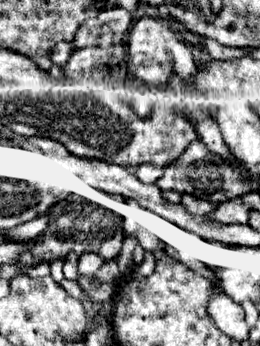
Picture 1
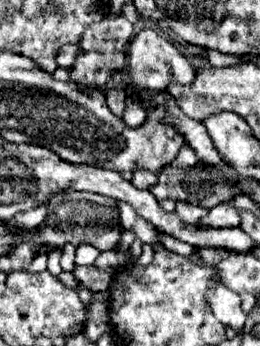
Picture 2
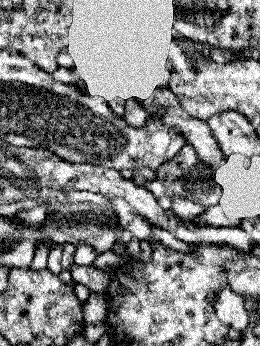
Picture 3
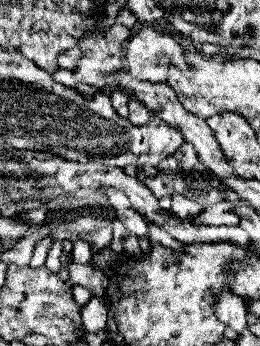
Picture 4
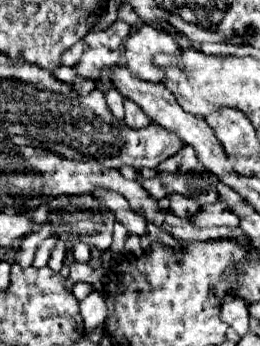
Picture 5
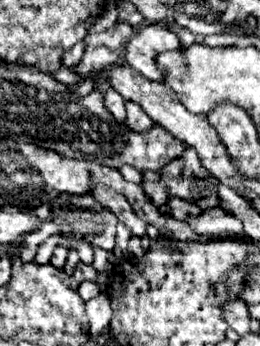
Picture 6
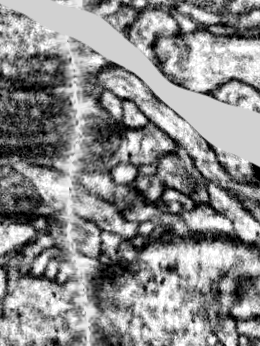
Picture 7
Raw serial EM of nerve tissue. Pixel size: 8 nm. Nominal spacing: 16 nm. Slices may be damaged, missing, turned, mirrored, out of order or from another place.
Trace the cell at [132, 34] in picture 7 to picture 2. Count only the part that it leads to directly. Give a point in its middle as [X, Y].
[152, 61]

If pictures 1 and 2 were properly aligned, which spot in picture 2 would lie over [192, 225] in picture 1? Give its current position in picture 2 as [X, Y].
[186, 235]

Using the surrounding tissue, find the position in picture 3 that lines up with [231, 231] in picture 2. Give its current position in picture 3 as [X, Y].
[232, 231]

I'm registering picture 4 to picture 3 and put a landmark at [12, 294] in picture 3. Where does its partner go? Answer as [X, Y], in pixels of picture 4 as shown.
[8, 291]

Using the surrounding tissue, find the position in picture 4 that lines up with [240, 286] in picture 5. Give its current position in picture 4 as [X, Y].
[238, 285]

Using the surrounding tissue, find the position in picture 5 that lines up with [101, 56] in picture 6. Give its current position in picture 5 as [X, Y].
[101, 55]

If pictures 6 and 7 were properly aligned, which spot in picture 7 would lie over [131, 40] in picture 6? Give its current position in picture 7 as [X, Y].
[135, 24]

